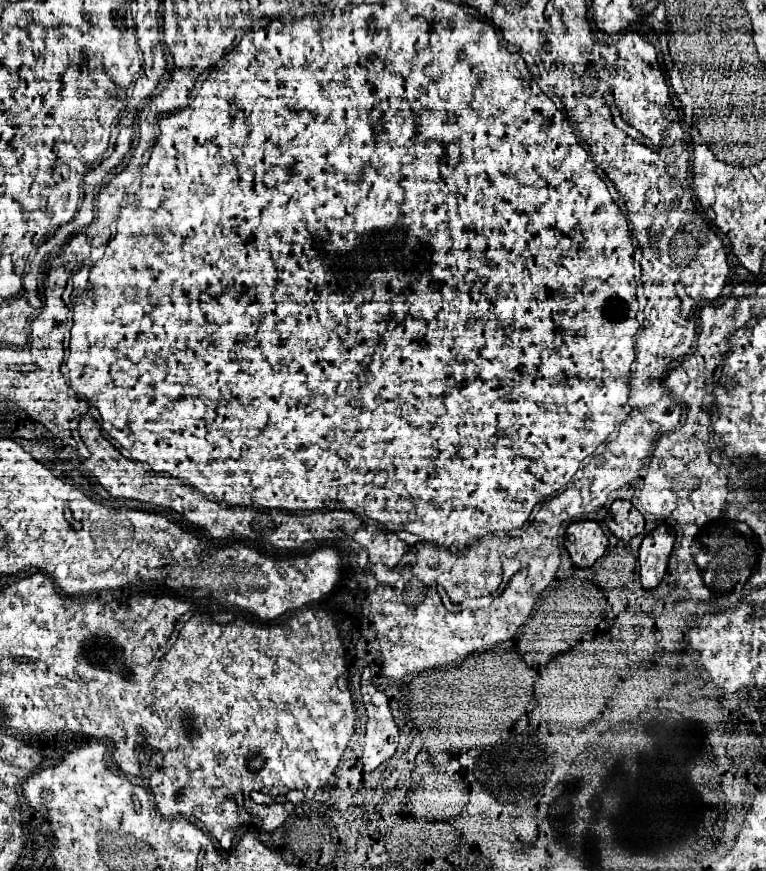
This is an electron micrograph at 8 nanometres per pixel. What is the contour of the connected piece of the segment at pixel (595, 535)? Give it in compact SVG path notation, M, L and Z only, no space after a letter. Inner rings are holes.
M574 522L566 532L566 550L578 568L592 566L608 546L608 538L596 522Z

